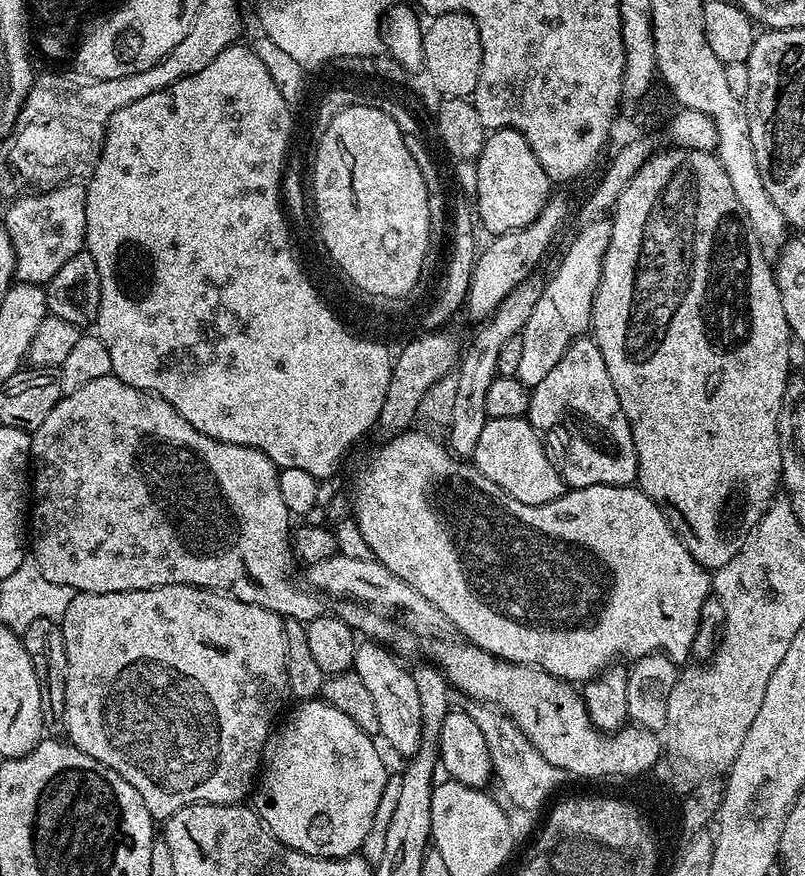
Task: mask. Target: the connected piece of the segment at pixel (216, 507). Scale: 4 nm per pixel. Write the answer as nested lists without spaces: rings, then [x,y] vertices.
[[[111,374],[94,378],[94,382],[86,382],[86,386],[78,386],[78,390],[61,395],[54,410],[46,414],[42,426],[38,426],[31,437],[30,460],[34,465],[34,475],[30,480],[30,556],[36,561],[38,570],[42,570],[46,578],[50,578],[50,582],[70,586],[73,593],[98,594],[150,590],[171,584],[192,584],[196,588],[208,588],[211,592],[223,592],[224,595],[233,596],[247,604],[276,612],[282,618],[301,622],[313,620],[329,611],[329,601],[323,595],[312,590],[303,592],[292,581],[294,553],[290,528],[288,532],[290,513],[286,510],[286,502],[282,502],[282,490],[278,490],[280,473],[276,463],[266,458],[266,454],[246,446],[218,442],[194,430],[194,426],[190,426],[190,422],[186,422],[186,418],[182,418],[182,414],[178,414],[161,396],[138,390]]]

